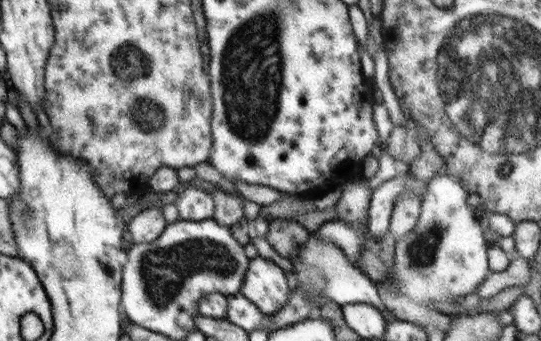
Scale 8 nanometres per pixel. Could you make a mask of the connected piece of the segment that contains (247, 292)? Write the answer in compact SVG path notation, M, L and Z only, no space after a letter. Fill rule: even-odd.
M259 256L250 260L241 295L253 302L261 313L275 315L287 303L289 294L288 280L281 267Z

